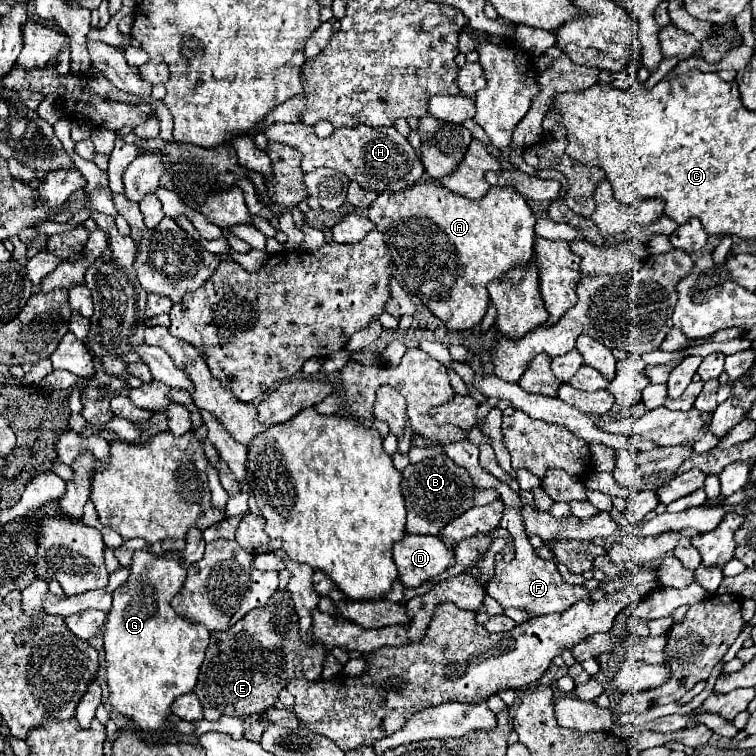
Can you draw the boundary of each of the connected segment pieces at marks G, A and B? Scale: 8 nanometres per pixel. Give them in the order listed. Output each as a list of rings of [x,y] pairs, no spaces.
[[[137,551],[129,569],[129,579],[113,591],[113,607],[103,627],[103,647],[107,661],[107,687],[109,703],[123,715],[139,725],[143,733],[157,733],[165,727],[171,715],[171,703],[185,693],[195,689],[201,663],[205,659],[205,647],[209,643],[209,631],[195,627],[185,619],[179,619],[171,607],[171,599],[179,593],[185,583],[187,571],[179,563],[179,555],[165,553],[153,555],[149,551]]]
[[[417,183],[407,191],[381,193],[367,217],[383,233],[393,259],[393,277],[421,299],[449,331],[465,331],[487,313],[487,283],[503,279],[513,267],[533,261],[535,213],[511,189],[491,187],[479,201],[451,193],[439,183]]]
[[[437,455],[433,459],[423,459],[415,465],[407,465],[403,469],[401,491],[407,503],[407,533],[415,535],[439,535],[439,531],[465,513],[473,505],[475,485],[469,473],[455,465],[449,457]]]

